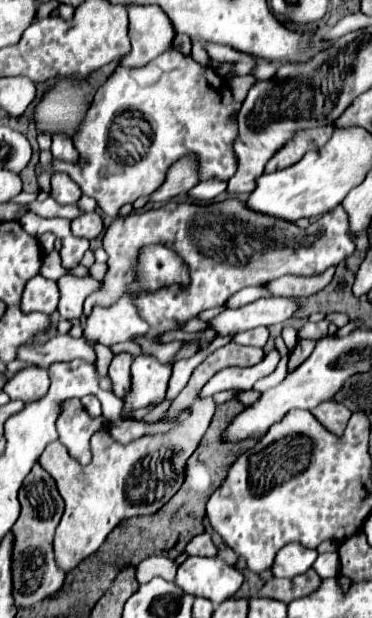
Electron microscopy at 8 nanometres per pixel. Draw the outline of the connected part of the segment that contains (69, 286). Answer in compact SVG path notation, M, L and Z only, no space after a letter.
M64 274L60 278L60 302L58 312L66 320L74 320L82 316L84 300L101 287L101 282L90 276L74 278L72 274Z

